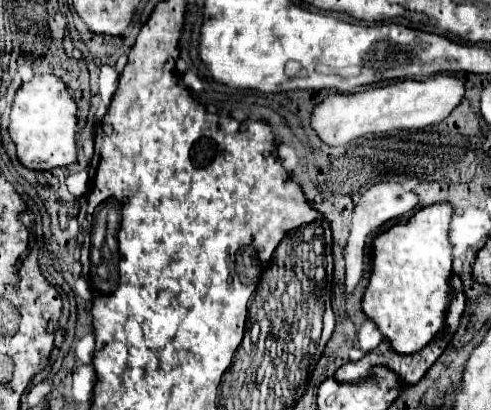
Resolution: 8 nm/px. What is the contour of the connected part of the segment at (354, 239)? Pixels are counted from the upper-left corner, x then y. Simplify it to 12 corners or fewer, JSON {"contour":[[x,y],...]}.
{"contour":[[395,181],[367,189],[343,249],[345,287],[363,273],[365,237],[419,203]]}

